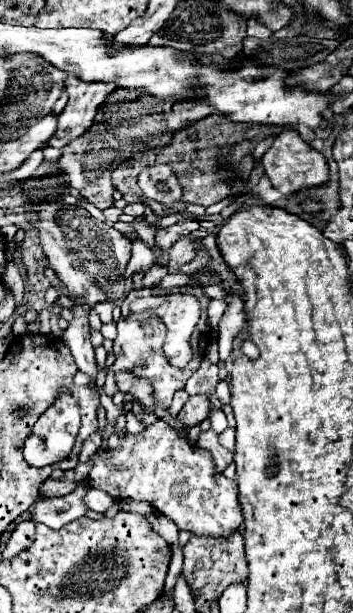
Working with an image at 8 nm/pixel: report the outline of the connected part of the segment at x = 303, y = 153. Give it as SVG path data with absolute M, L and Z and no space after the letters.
M283 129L273 139L273 145L261 157L261 165L265 169L265 175L271 179L273 187L283 195L293 195L301 187L321 185L327 181L327 159L323 157L323 153L315 151L309 143L305 143L295 129Z

